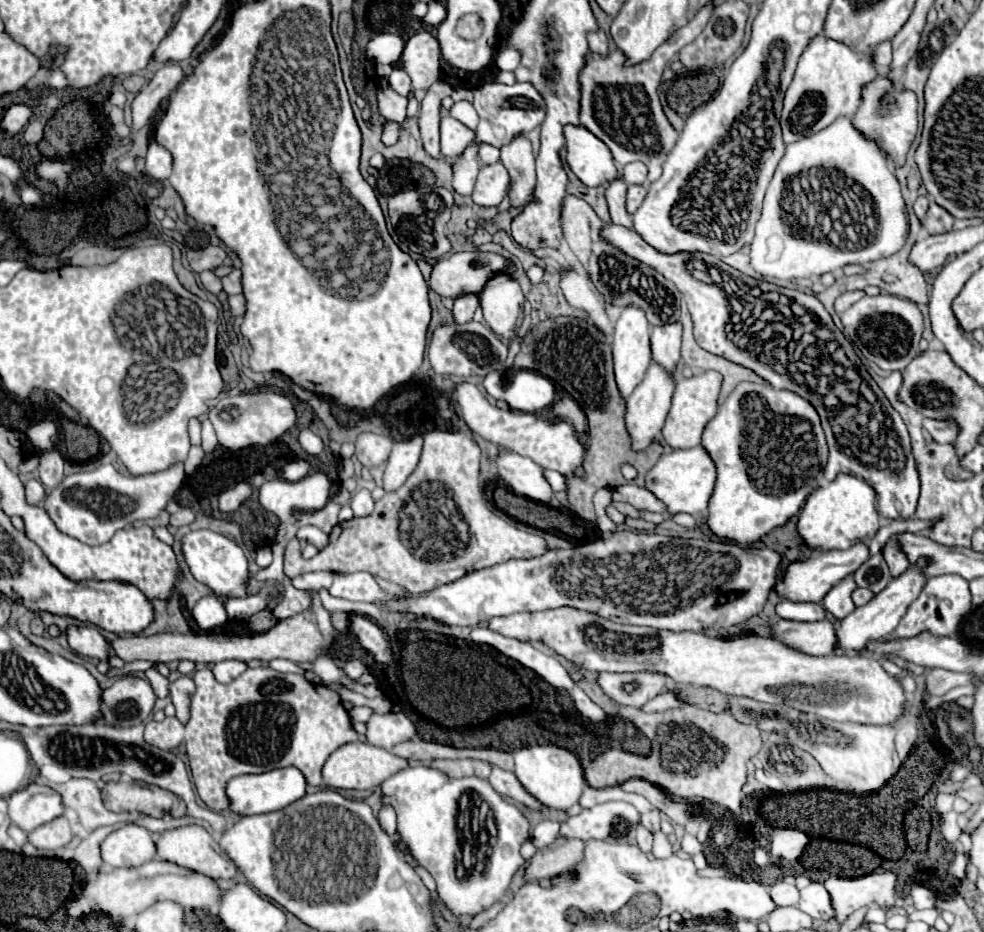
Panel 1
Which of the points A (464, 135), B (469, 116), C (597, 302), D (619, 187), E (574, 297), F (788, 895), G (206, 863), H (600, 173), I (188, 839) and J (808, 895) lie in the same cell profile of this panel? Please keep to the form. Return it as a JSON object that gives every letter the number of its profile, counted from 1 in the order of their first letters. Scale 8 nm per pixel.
{"A":1,"B":2,"C":3,"D":4,"E":3,"F":5,"G":6,"H":7,"I":6,"J":8}

